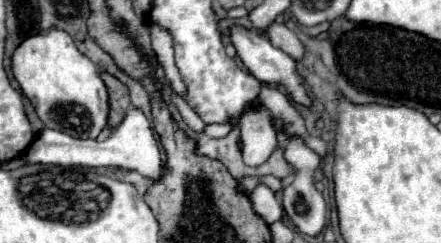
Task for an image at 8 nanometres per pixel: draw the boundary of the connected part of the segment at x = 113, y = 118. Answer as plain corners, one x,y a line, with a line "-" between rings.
102,73
100,75
102,81
106,83
108,89
108,97
110,97
110,115
108,115
108,129
114,129
120,125
120,121
126,117
128,109
130,109
130,95
128,95
128,87
118,81
116,77
112,77
110,73

